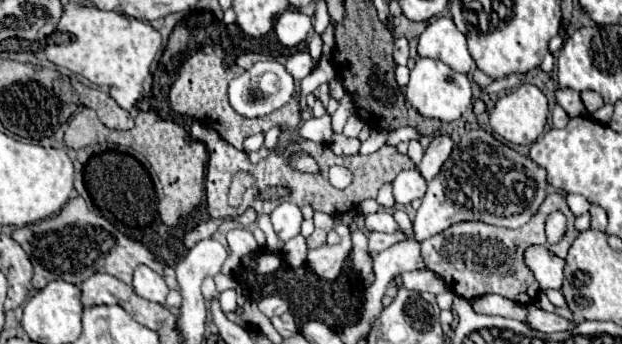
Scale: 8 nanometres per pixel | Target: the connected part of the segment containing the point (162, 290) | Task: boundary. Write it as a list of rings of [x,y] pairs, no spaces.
[[[137,265],[133,271],[133,289],[137,291],[139,297],[147,299],[147,301],[155,301],[155,303],[165,303],[165,297],[169,293],[167,283],[163,281],[163,277],[159,273],[155,273],[153,269],[149,269],[147,265]]]

